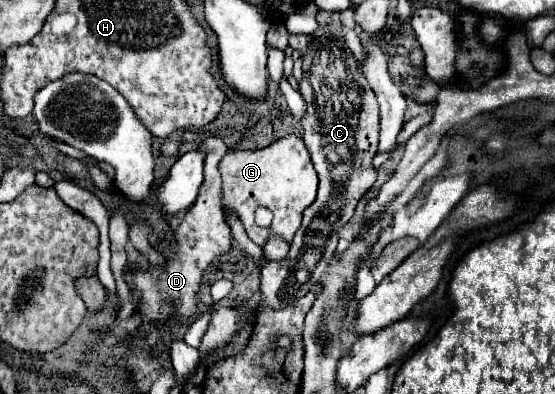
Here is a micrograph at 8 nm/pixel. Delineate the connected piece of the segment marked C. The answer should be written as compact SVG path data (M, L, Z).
M339 23L317 27L313 35L315 41L303 57L303 81L299 83L299 91L307 101L303 141L319 175L317 199L305 209L301 227L291 241L287 257L277 263L265 259L263 249L245 235L245 229L237 219L227 219L231 235L241 251L259 263L261 307L289 307L303 295L303 289L311 289L321 279L321 273L337 247L337 227L345 225L353 217L355 205L375 183L375 169L371 167L379 141L379 103L375 93L363 71L357 67L353 53L345 47L345 35Z

